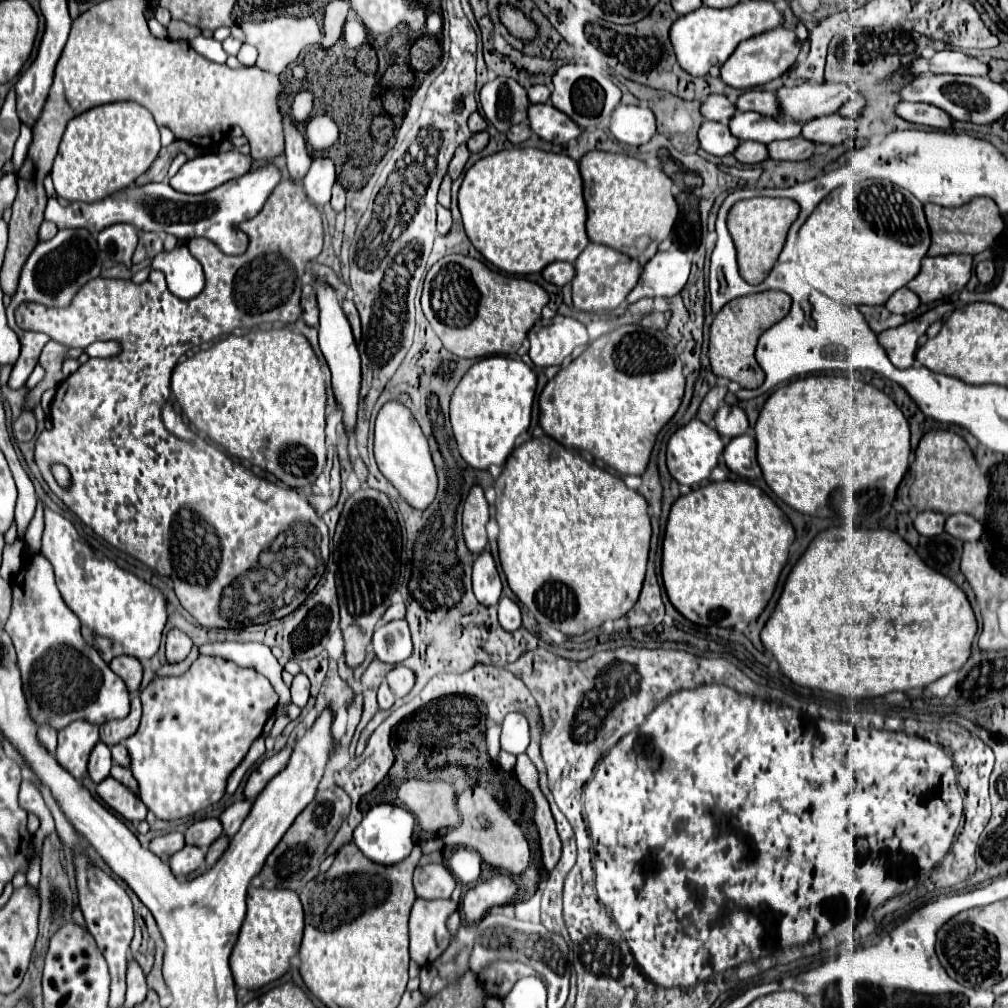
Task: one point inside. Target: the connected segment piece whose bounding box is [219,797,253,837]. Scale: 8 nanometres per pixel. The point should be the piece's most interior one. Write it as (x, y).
(232, 817)

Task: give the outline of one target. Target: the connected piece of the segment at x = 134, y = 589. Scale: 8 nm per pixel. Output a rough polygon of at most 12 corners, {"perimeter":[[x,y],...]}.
{"perimeter":[[45,509],[41,551],[105,663],[157,653],[165,597]]}

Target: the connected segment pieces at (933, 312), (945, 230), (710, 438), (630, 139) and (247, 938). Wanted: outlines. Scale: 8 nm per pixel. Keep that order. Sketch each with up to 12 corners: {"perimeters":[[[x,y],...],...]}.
{"perimeters":[[[939,305],[899,327],[877,335],[889,361],[907,369],[915,361],[917,339],[935,319]],[[993,199],[925,205],[929,257],[981,253],[1003,231]],[[699,419],[667,443],[669,475],[683,485],[709,479],[723,451]],[[619,105],[611,133],[627,145],[643,145],[655,133],[645,105]],[[251,885],[231,953],[237,987],[285,975],[303,905],[291,889]]]}

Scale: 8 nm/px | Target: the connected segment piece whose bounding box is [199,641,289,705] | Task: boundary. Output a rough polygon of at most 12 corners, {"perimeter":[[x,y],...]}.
{"perimeter":[[261,643],[203,645],[203,655],[225,657],[269,677],[279,705],[289,703],[283,667]]}

